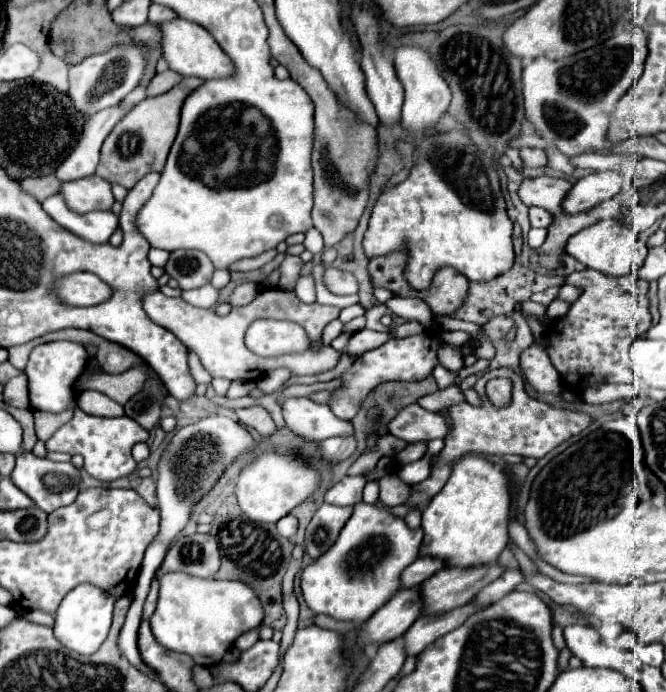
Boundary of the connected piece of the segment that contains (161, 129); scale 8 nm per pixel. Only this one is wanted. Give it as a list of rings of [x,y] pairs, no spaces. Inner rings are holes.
[[[182,78],[180,86],[174,86],[172,90],[154,96],[154,98],[144,98],[138,102],[108,134],[108,138],[102,144],[102,156],[100,164],[96,168],[96,174],[100,178],[108,180],[110,184],[120,184],[124,188],[132,188],[142,176],[148,172],[162,172],[166,164],[168,150],[174,142],[174,136],[178,132],[178,122],[180,122],[180,106],[184,98],[202,84],[200,78]],[[168,130],[170,130],[170,142],[168,142]]]

